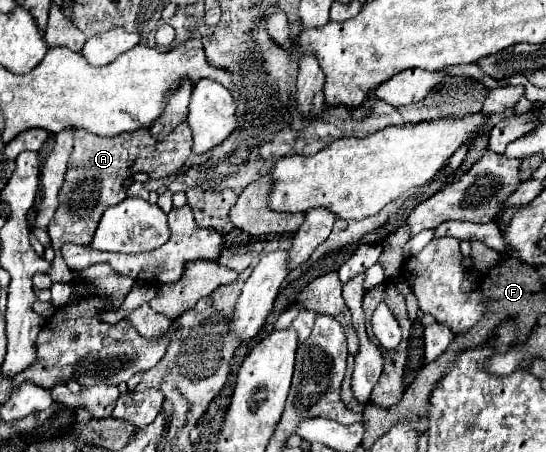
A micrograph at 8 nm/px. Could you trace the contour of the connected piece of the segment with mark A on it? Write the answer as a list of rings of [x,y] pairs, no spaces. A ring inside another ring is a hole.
[[[181,122],[165,140],[155,140],[149,128],[141,128],[135,132],[123,132],[117,136],[97,136],[87,130],[75,132],[75,148],[71,154],[67,178],[61,190],[59,208],[49,222],[49,236],[51,246],[55,250],[55,260],[51,262],[51,268],[47,276],[51,280],[59,282],[75,282],[75,272],[67,270],[63,258],[61,258],[61,246],[65,242],[91,242],[91,234],[95,232],[95,226],[107,206],[119,204],[125,200],[125,188],[123,182],[131,178],[137,172],[149,174],[149,178],[165,178],[169,174],[175,174],[183,162],[191,154],[191,128],[187,122]]]

